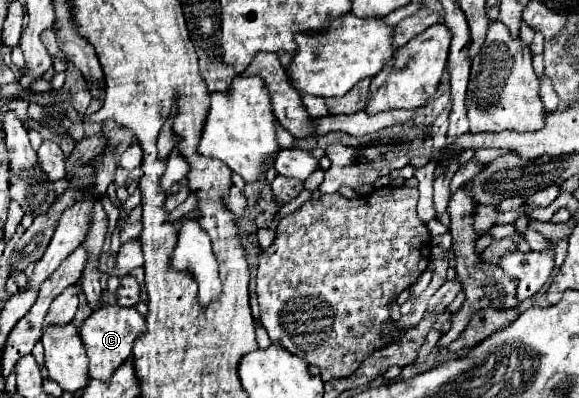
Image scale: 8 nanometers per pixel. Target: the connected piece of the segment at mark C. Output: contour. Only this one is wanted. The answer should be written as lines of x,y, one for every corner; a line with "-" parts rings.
102,306
98,310
94,310
80,326
80,338
82,344
86,348
86,356
88,356
88,376
90,378
98,378
98,380
108,380
112,376
112,372
126,360
132,356
132,346
134,340
138,338
138,332
142,332
144,326
144,316
132,306
132,308
124,308
124,306

